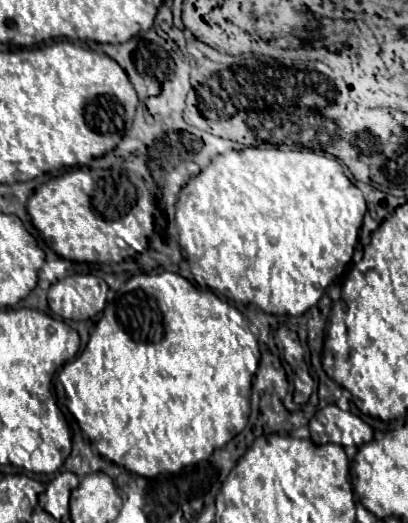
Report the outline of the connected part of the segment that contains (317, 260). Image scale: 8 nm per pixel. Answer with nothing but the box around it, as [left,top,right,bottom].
[176,147,366,315]

